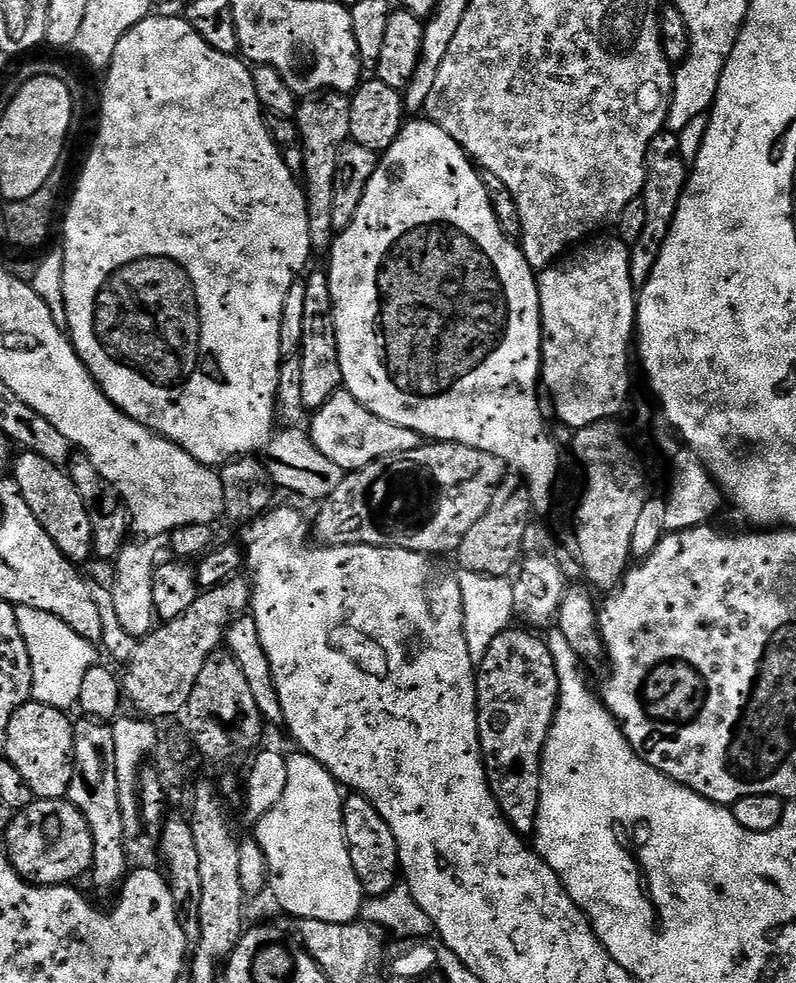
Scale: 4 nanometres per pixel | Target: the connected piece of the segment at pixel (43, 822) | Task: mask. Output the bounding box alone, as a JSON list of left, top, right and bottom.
[2,799,94,886]

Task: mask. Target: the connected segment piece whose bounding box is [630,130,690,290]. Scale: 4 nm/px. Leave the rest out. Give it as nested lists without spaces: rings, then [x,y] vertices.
[[[671,130],[660,132],[650,142],[646,154],[646,178],[642,199],[646,202],[646,227],[642,230],[642,238],[631,245],[630,278],[637,290],[644,283],[656,265],[658,254],[668,237],[670,226],[674,222],[674,214],[678,210],[678,202],[684,193],[684,185],[688,183],[690,168],[684,164],[682,150],[679,149],[679,135]]]

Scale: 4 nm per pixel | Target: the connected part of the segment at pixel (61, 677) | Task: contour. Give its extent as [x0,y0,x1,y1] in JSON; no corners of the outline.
[16,608,97,710]

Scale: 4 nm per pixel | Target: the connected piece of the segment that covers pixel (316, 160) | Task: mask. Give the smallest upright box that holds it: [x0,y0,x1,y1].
[295,92,350,254]

